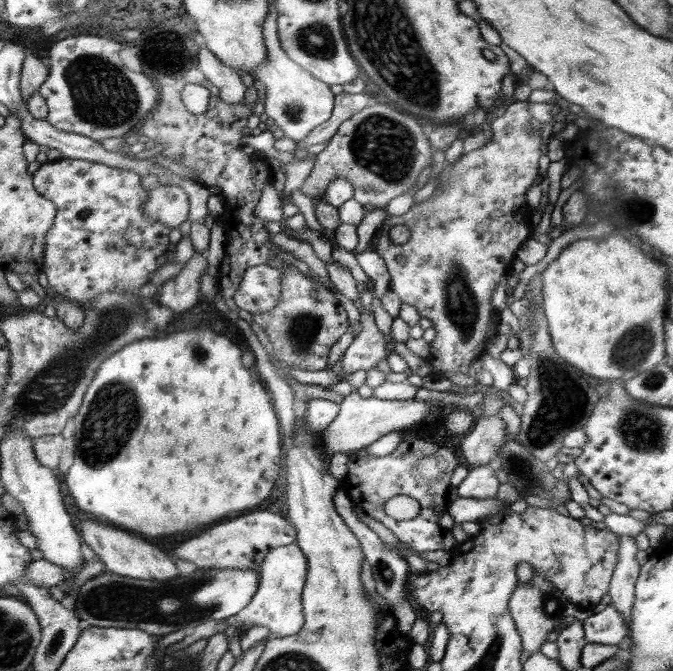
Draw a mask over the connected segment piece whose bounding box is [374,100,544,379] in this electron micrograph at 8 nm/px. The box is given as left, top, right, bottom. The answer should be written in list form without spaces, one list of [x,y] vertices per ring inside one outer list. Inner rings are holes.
[[[514,101],[510,104],[504,114],[501,117],[497,117],[496,120],[492,121],[492,139],[486,143],[482,148],[474,150],[473,152],[468,152],[468,154],[463,155],[455,160],[454,163],[445,162],[444,169],[438,176],[438,185],[433,192],[432,196],[420,203],[415,203],[410,207],[410,210],[401,216],[388,217],[383,222],[380,228],[380,239],[377,244],[375,244],[375,251],[378,255],[384,259],[387,271],[390,275],[390,286],[389,290],[395,292],[402,303],[410,304],[414,306],[421,317],[428,318],[432,322],[432,326],[436,331],[436,336],[434,340],[430,343],[430,353],[425,361],[432,366],[431,376],[434,378],[451,378],[455,372],[460,374],[467,374],[472,360],[476,360],[486,350],[486,345],[489,340],[486,338],[486,331],[489,326],[496,324],[498,321],[498,312],[495,312],[492,306],[492,297],[497,286],[502,283],[503,276],[509,273],[509,268],[512,262],[516,259],[516,254],[518,249],[521,247],[523,242],[526,242],[527,238],[535,231],[535,227],[532,226],[529,216],[533,211],[533,208],[526,203],[526,193],[528,189],[532,188],[534,184],[534,179],[538,177],[539,169],[539,159],[542,156],[542,150],[544,149],[541,144],[540,136],[537,133],[532,133],[530,129],[530,119],[531,116],[528,114],[528,103],[529,101]],[[398,224],[404,224],[408,226],[408,230],[411,232],[411,237],[408,241],[401,245],[396,245],[392,243],[388,232],[393,226],[398,226]],[[398,256],[404,256],[403,262],[398,262]]]

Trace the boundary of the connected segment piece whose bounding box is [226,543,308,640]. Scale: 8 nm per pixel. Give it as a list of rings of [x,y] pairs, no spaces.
[[[296,544],[270,549],[260,565],[260,580],[252,601],[234,617],[228,618],[230,626],[246,631],[254,626],[263,626],[270,630],[271,639],[285,639],[298,634],[304,624],[302,607],[303,588],[307,577],[307,558]]]

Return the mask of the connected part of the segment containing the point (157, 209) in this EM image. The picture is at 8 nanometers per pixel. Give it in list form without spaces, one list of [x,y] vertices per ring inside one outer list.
[[[161,186],[149,191],[143,211],[170,230],[189,218],[189,196],[180,186]]]

